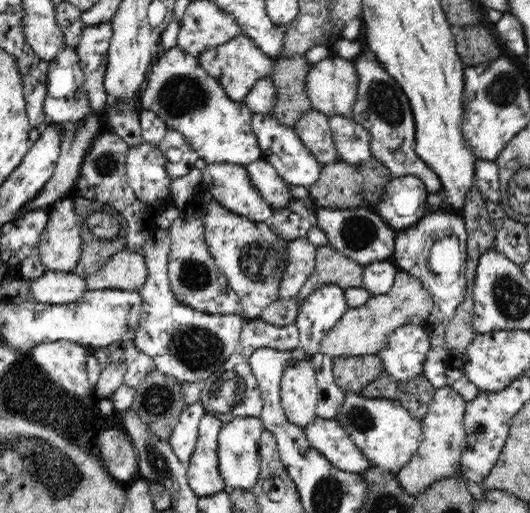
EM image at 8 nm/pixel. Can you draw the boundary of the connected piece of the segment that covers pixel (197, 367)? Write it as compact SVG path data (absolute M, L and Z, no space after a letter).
M153 228L150 237L146 238L141 247L140 252L145 259L147 278L144 285L138 290L142 298L142 319L133 342L139 351L154 360L155 370L158 372L175 377L179 382L195 383L206 379L208 375L214 372L219 372L226 364L230 355L238 348L242 329L248 319L241 315L210 315L206 312L198 312L193 307L179 302L169 284L167 265L170 248L170 232L168 229L162 228Z

